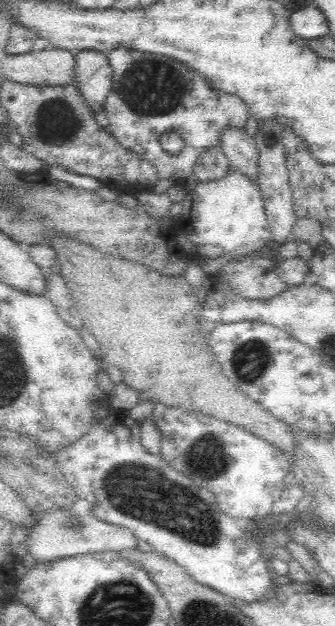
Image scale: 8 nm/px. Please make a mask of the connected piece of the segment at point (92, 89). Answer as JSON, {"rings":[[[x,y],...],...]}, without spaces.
{"rings":[[[83,50],[75,56],[75,68],[77,78],[77,85],[75,86],[79,89],[81,97],[85,99],[87,107],[93,111],[93,114],[99,109],[104,110],[106,98],[112,89],[112,68],[107,60],[107,54],[97,50]]]}

